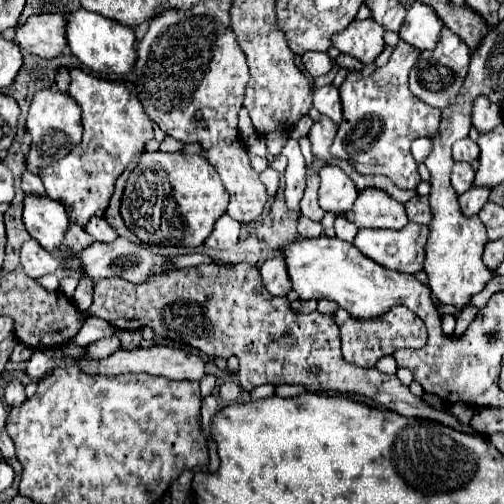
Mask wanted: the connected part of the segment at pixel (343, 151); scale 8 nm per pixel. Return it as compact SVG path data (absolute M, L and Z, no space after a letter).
M398 41L398 45L394 47L394 51L390 55L390 61L384 67L376 67L372 75L366 77L360 71L354 71L354 69L348 71L344 83L340 85L340 99L342 99L344 119L342 119L342 123L338 127L338 133L336 133L336 139L334 139L332 147L330 147L330 153L334 157L346 159L362 175L386 175L400 189L416 189L418 187L418 183L420 183L418 163L410 153L410 145L418 137L436 135L438 125L440 125L440 113L442 113L440 109L430 107L424 101L416 99L408 89L408 73L414 67L418 55L420 55L420 49L412 47L406 41Z

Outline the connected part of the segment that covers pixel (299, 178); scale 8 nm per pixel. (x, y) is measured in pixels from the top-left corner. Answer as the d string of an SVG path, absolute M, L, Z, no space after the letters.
M288 139L282 153L288 159L288 167L284 171L284 179L286 179L286 187L284 187L284 201L286 207L294 213L300 213L300 199L306 187L304 175L306 175L306 161L300 153L300 145L296 139Z

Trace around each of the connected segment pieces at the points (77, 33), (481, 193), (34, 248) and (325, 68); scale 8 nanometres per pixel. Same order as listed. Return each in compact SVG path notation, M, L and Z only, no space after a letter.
M78 9L68 15L66 37L68 37L68 45L70 45L72 53L90 71L130 73L136 67L138 51L136 51L136 35L134 35L132 27L120 25L118 21L112 21L98 13L88 13L86 9Z
M470 187L466 193L462 193L458 197L460 201L460 209L464 215L476 215L480 211L480 207L488 201L490 195L490 187Z
M30 239L30 241L26 241L22 245L20 263L22 263L26 275L30 275L32 279L38 279L42 275L54 273L60 267L60 263L34 239Z
M304 53L302 55L302 65L306 67L306 71L312 75L312 77L320 77L320 75L326 75L330 73L330 69L334 67L332 59L326 55L326 53Z

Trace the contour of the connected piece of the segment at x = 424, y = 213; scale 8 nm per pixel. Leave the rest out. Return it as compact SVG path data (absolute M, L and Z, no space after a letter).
M418 195L406 203L406 213L408 213L408 219L414 223L428 225L432 221L432 209L430 209L428 197L422 197L422 195Z

